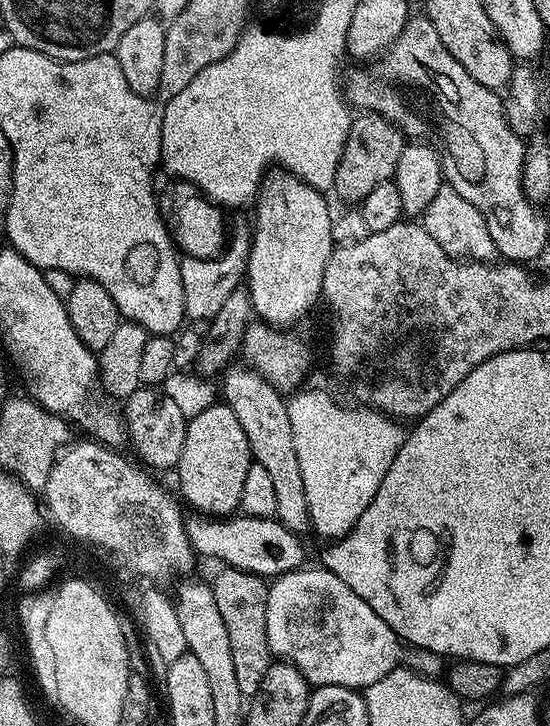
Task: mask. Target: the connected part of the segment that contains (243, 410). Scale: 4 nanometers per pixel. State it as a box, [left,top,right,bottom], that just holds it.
[218,362,310,533]

